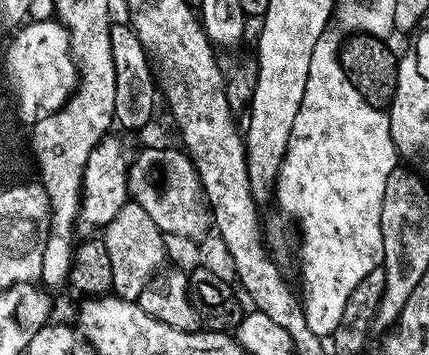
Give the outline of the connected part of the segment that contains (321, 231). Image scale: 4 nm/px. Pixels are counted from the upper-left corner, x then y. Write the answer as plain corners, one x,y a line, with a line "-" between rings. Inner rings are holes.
328,28
320,36
316,48
312,54
311,69
308,70
308,90
304,94
304,102
300,114
296,114
296,126
292,130
290,145
286,151
286,157
282,163
276,185
276,201
283,208
281,211
287,217
294,216
296,223
302,227
302,256
300,252
300,264
302,260
302,284
306,287
304,295
304,307
306,309
306,321
312,330
312,334
326,338
329,337
340,326
340,318
344,318
344,306
348,306
348,298
372,270
383,267
384,254
384,235
381,234
381,204
384,202
385,187
388,184
389,175
399,167
400,157
394,147
392,130
390,129
390,117
383,109
372,106
362,95
356,86
352,86
351,75
347,72
341,62
341,47
344,35
341,32

